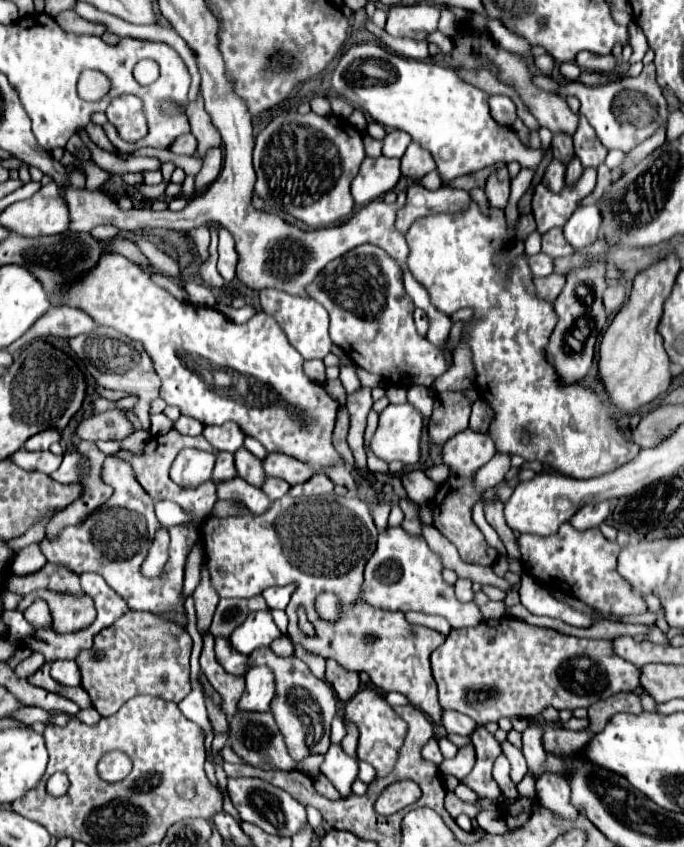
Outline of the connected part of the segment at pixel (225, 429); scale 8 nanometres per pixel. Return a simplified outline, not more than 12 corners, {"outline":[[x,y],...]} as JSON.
{"outline":[[235,422],[205,426],[211,446],[239,450],[247,434]]}

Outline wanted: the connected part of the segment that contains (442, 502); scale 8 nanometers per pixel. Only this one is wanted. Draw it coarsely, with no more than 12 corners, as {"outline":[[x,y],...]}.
{"outline":[[455,434],[441,452],[451,476],[429,502],[433,526],[463,562],[493,566],[497,552],[475,526],[475,472],[491,438]]}

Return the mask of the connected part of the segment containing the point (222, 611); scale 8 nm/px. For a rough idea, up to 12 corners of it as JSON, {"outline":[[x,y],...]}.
{"outline":[[261,596],[221,600],[217,604],[213,636],[229,636],[249,612],[263,610]]}

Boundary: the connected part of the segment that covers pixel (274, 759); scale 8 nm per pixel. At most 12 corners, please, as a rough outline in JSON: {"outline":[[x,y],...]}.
{"outline":[[235,712],[233,750],[249,764],[297,768],[271,712]]}

